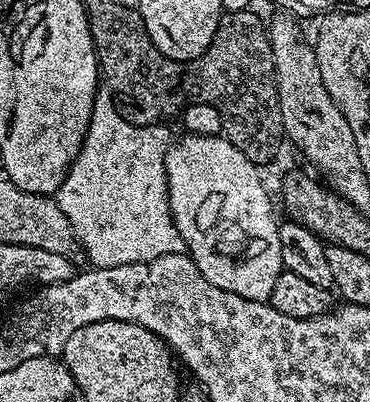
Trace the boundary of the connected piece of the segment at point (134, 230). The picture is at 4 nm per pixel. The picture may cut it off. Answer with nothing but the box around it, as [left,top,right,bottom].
[55,87,185,269]

